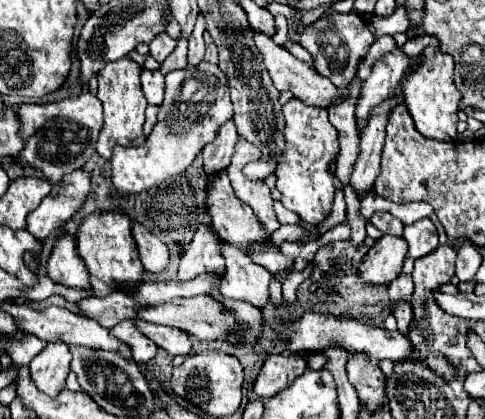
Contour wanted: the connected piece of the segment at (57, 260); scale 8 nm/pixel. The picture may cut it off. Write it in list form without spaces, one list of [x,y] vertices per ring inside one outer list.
[[[60,236],[54,244],[54,252],[48,258],[48,276],[62,286],[82,288],[92,294],[90,272],[76,250],[76,242],[72,236]]]

